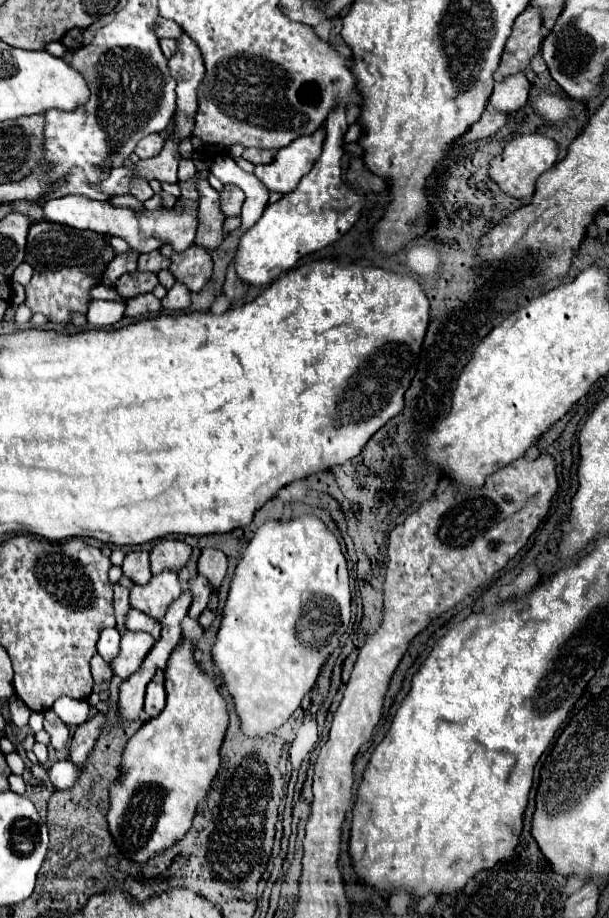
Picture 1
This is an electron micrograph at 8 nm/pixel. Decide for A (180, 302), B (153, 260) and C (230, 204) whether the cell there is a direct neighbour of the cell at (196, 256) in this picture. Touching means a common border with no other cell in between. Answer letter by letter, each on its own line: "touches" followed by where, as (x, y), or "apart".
A: touches (185, 285)
B: touches (167, 257)
C: apart

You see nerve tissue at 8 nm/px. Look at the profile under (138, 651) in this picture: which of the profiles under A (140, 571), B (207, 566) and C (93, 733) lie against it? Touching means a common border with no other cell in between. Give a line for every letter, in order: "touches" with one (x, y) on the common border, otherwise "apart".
A: apart
B: apart
C: apart

